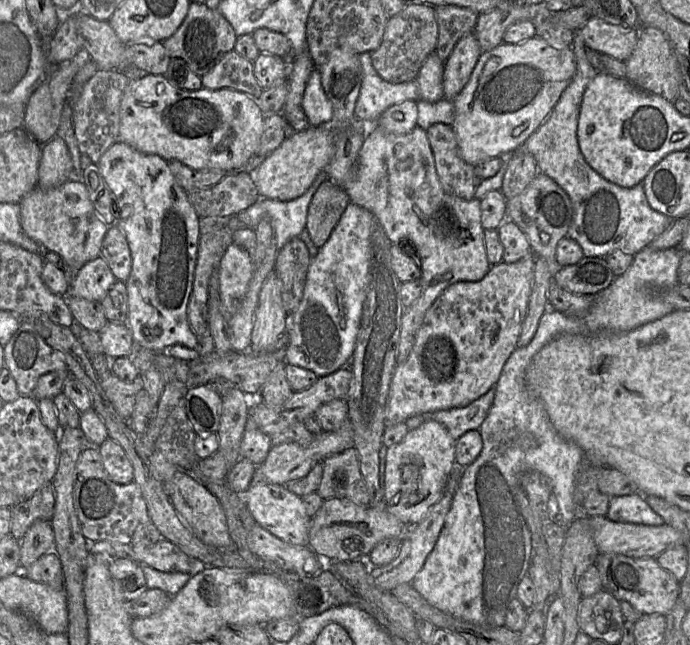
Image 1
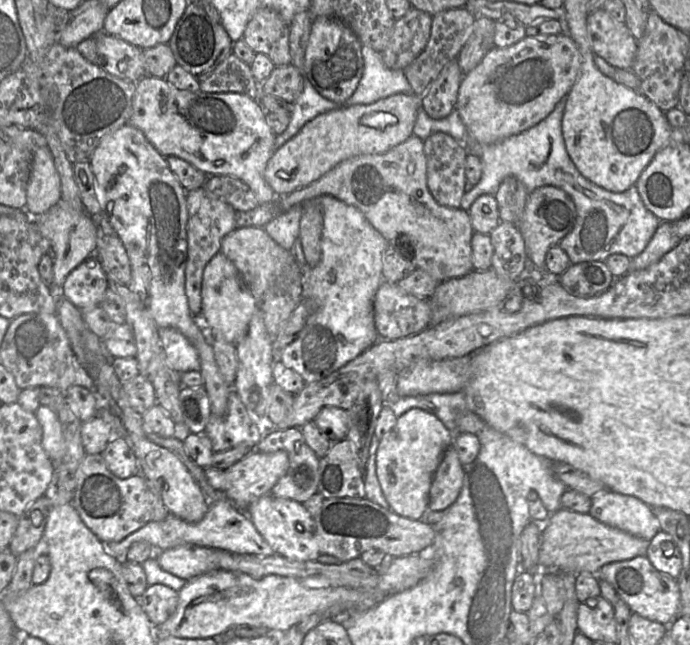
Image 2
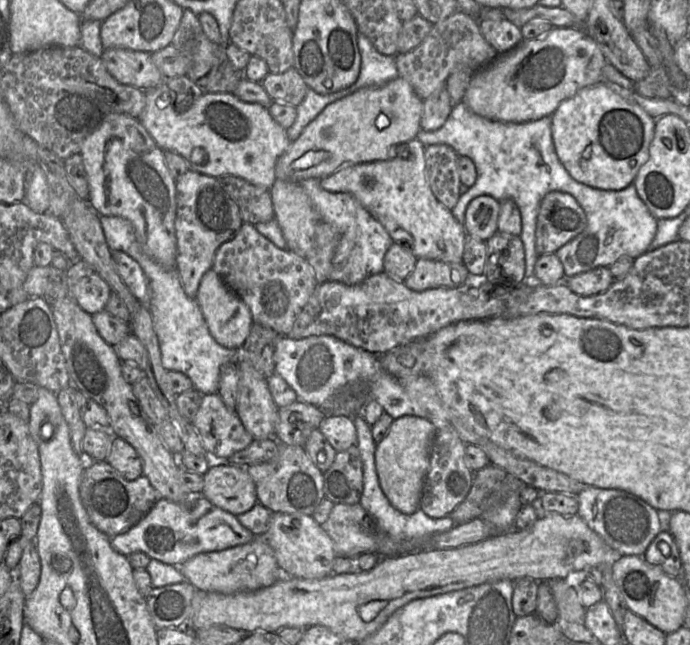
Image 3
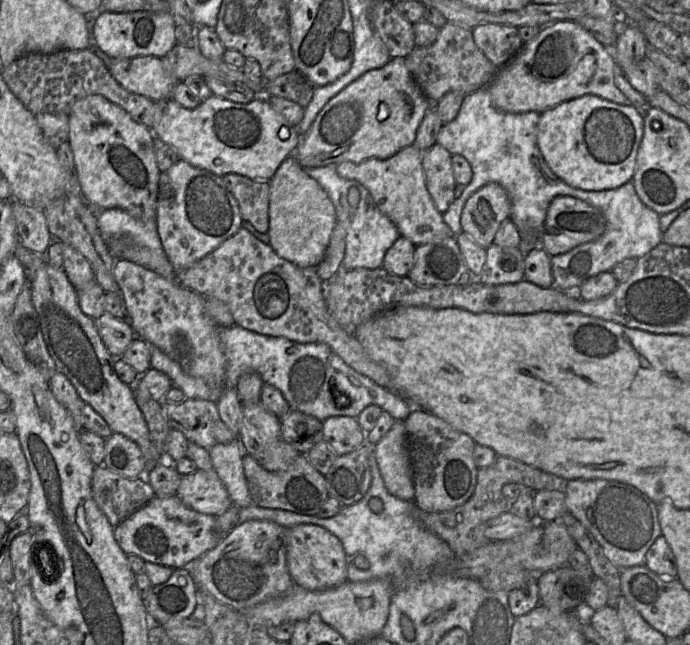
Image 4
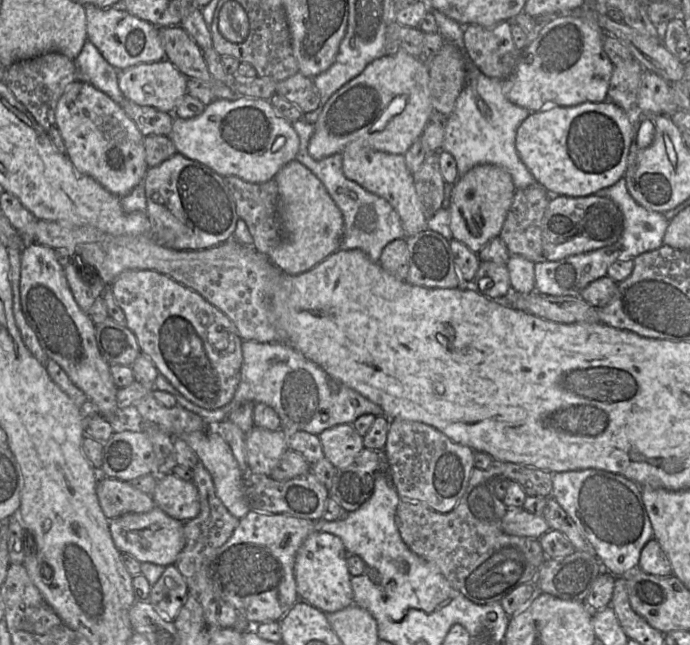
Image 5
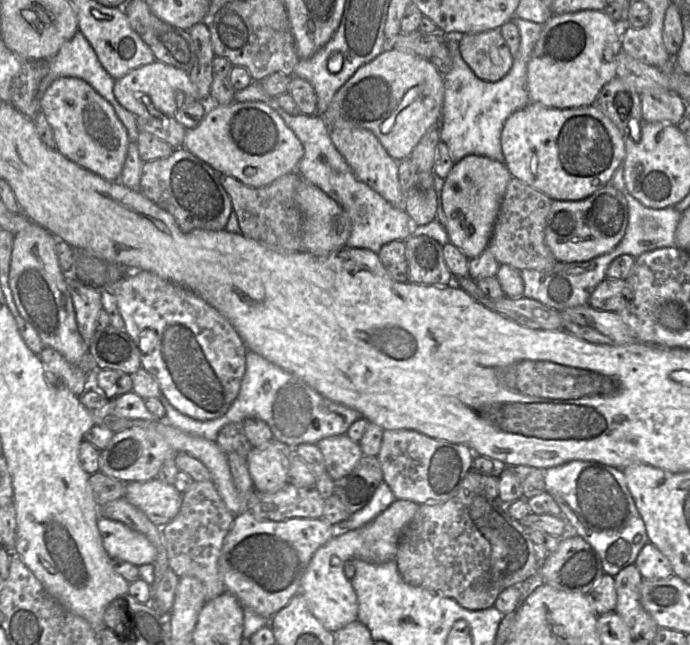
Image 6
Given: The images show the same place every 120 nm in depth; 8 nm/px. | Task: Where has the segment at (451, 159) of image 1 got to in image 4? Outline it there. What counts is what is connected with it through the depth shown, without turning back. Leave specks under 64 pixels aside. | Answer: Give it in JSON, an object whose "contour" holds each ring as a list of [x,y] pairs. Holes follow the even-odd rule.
{"contour":[[[434,144],[422,155],[426,187],[441,213],[444,213],[455,200],[456,182],[451,158],[452,155],[438,144]]]}

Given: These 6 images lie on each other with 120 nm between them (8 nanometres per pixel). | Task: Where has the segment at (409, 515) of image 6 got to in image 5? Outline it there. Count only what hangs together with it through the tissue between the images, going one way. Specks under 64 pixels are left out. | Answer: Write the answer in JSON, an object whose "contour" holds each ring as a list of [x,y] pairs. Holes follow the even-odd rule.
{"contour":[[[313,532],[300,546],[294,563],[299,598],[324,613],[342,610],[354,603],[349,573],[348,552],[342,540],[330,533]]]}

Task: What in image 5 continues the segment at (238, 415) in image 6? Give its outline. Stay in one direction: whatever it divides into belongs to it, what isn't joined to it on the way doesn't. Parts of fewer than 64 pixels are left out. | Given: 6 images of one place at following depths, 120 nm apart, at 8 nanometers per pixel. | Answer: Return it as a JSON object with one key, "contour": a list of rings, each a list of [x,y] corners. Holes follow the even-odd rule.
{"contour":[[[243,340],[242,355],[240,381],[229,404],[216,410],[206,410],[182,395],[176,395],[176,404],[199,415],[210,428],[216,430],[216,426],[228,419],[228,415],[240,405],[247,402],[264,403],[278,414],[285,436],[296,431],[320,435],[336,425],[353,425],[357,418],[365,414],[385,416],[379,405],[329,377],[319,366],[285,343]]]}

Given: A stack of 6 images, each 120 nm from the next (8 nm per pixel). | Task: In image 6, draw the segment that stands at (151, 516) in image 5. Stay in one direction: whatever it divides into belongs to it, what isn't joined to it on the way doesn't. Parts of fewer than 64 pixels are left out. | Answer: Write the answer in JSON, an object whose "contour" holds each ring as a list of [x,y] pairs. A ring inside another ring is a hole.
{"contour":[[[101,516],[97,526],[103,546],[112,559],[121,559],[137,567],[154,563],[157,551],[145,535]]]}

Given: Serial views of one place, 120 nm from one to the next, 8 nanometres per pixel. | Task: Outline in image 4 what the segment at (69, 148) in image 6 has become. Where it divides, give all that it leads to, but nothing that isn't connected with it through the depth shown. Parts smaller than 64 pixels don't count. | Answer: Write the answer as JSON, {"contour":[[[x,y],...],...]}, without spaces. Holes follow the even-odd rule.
{"contour":[[[89,95],[77,100],[69,115],[68,144],[73,153],[74,175],[85,200],[97,210],[119,208],[142,221],[156,220],[160,171],[154,153],[152,130],[135,122],[118,105],[101,95]]]}

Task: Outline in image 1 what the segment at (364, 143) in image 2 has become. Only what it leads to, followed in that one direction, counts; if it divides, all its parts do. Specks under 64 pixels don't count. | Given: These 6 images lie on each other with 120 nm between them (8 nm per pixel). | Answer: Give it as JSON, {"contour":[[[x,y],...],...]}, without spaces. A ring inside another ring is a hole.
{"contour":[[[406,100],[389,107],[378,118],[378,125],[395,135],[410,133],[417,126],[418,106],[416,101]],[[330,125],[311,126],[303,131],[290,132],[281,145],[270,153],[253,172],[253,181],[260,198],[288,201],[300,197],[316,177],[328,167],[334,152],[334,132]]]}

